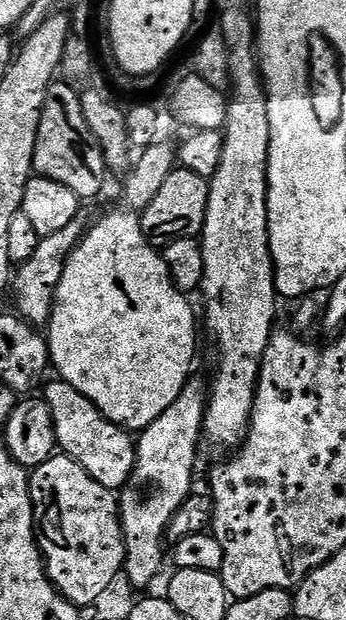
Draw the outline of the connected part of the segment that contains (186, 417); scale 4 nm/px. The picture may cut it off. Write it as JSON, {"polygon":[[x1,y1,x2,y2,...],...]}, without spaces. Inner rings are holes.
{"polygon":[[189,376,187,383,182,387,178,399,146,427,136,441,136,466,130,475,130,479,119,490,118,500,120,503,120,522,122,523,122,535,124,536,124,567,123,572,128,573,128,581,132,585,148,585,160,573,160,568,166,561,166,538,168,536,168,524,170,519,182,507,182,503,187,497,192,496,194,486,192,486,192,476,196,473,196,452,202,446,204,435,204,416,208,410,208,394,210,385,207,380]]}

